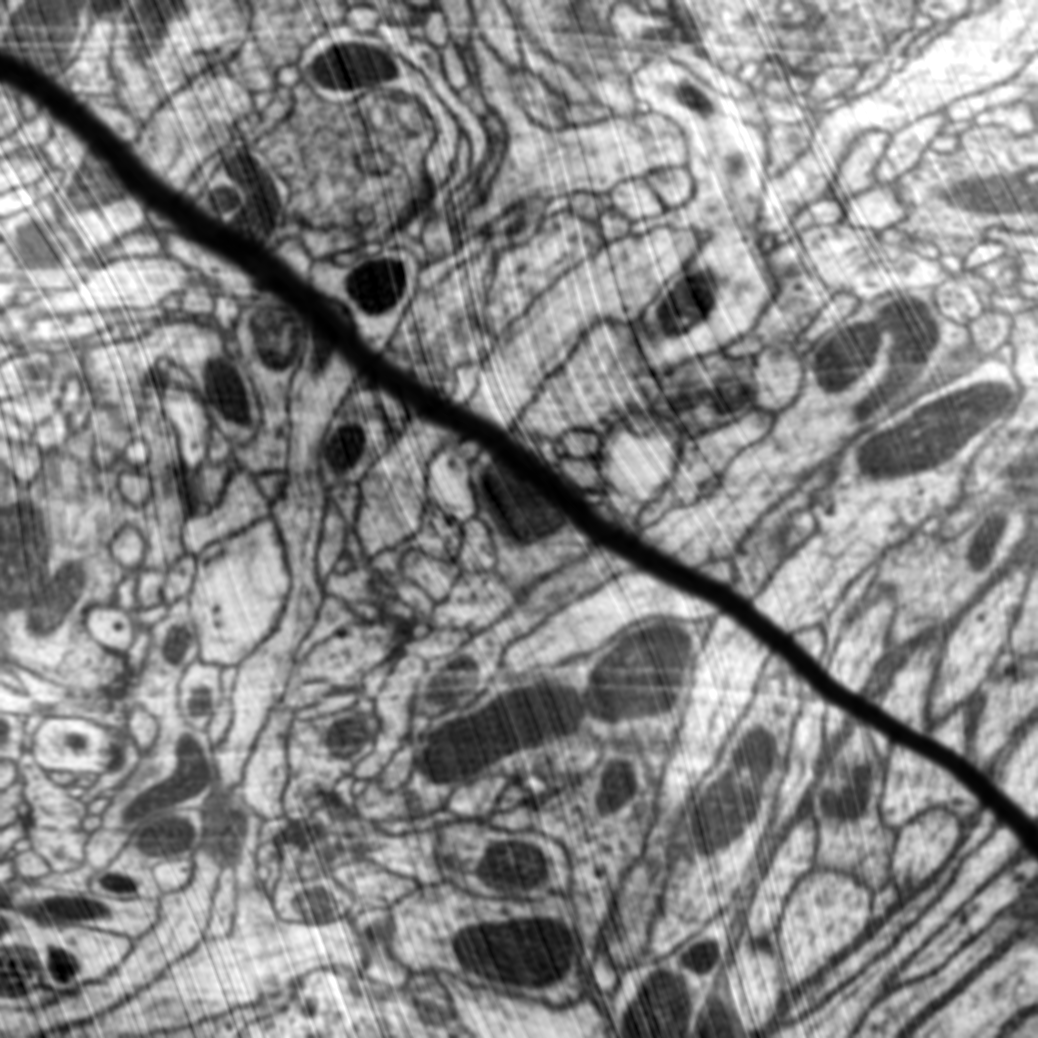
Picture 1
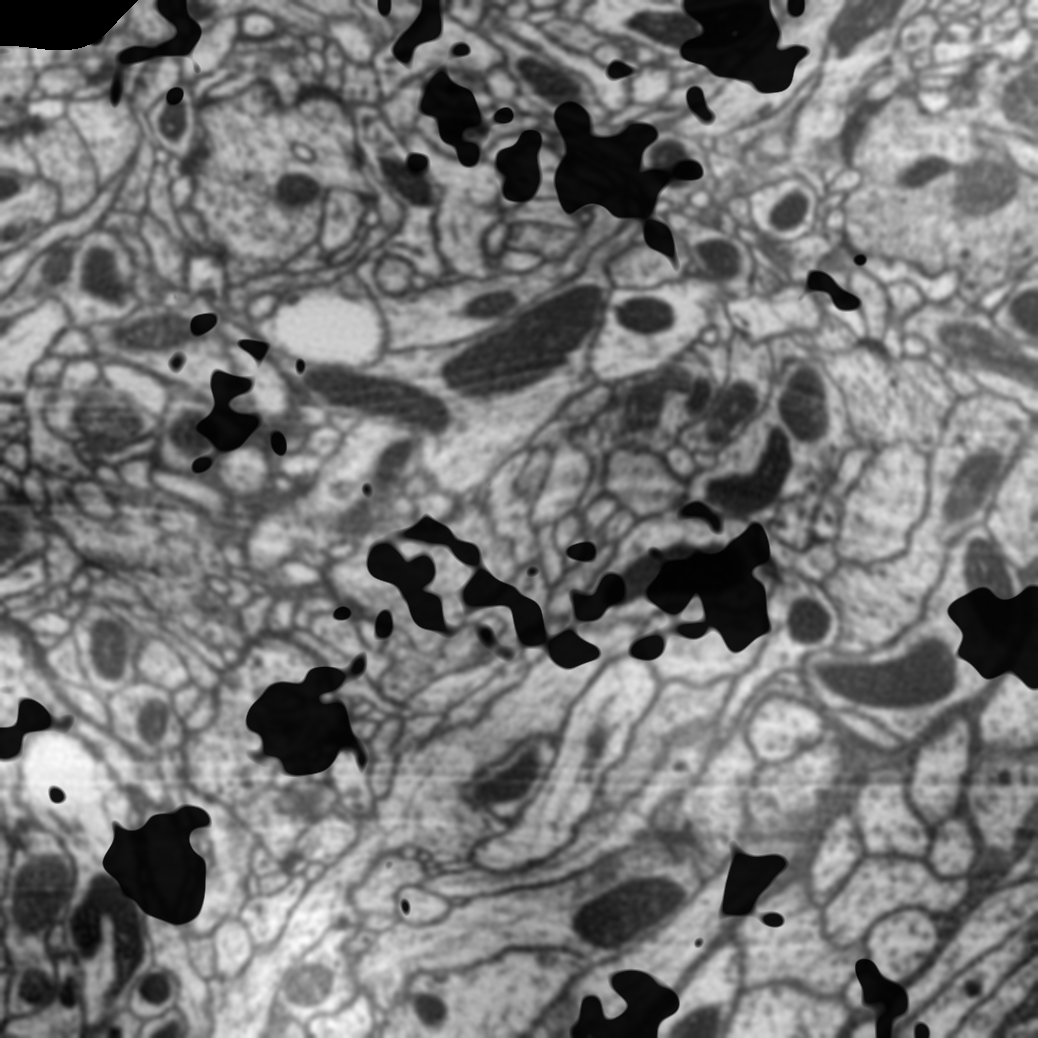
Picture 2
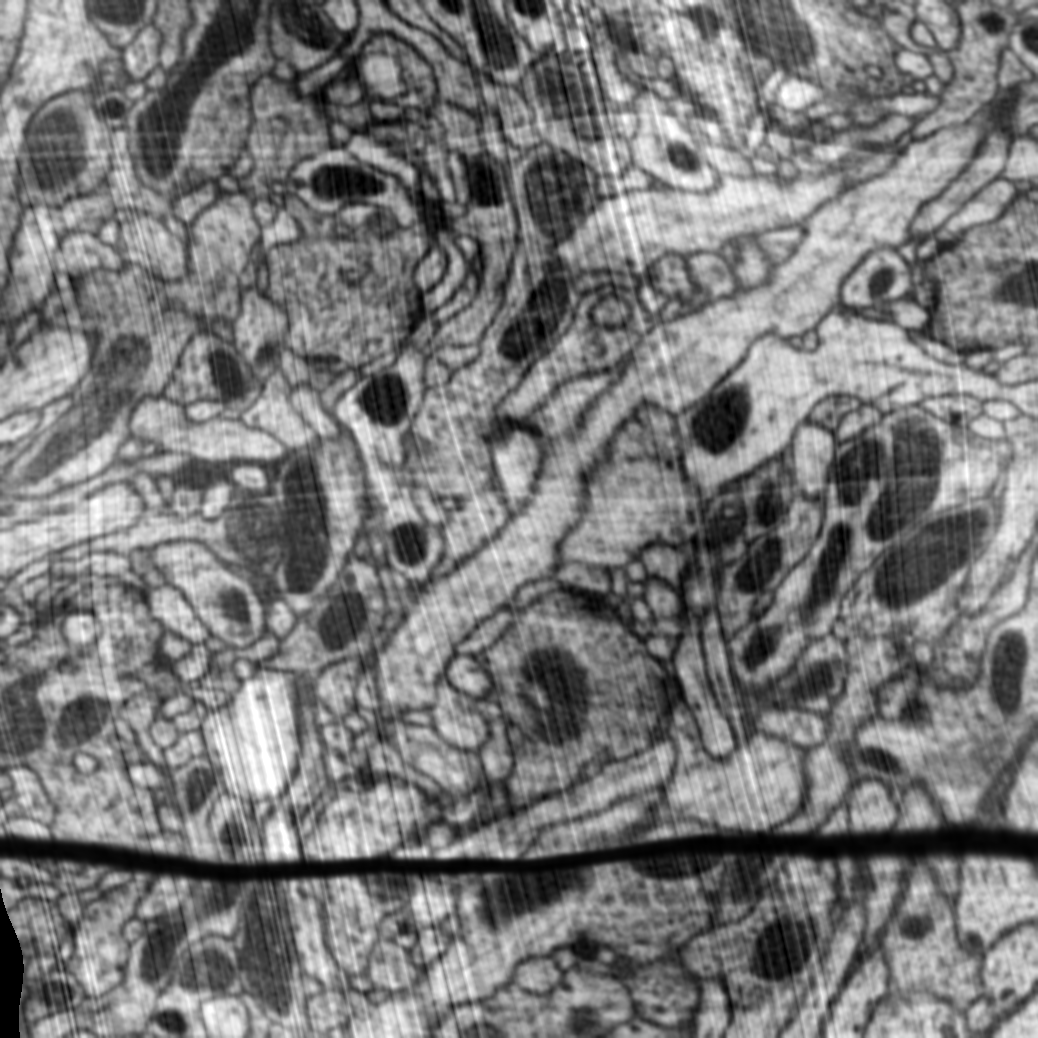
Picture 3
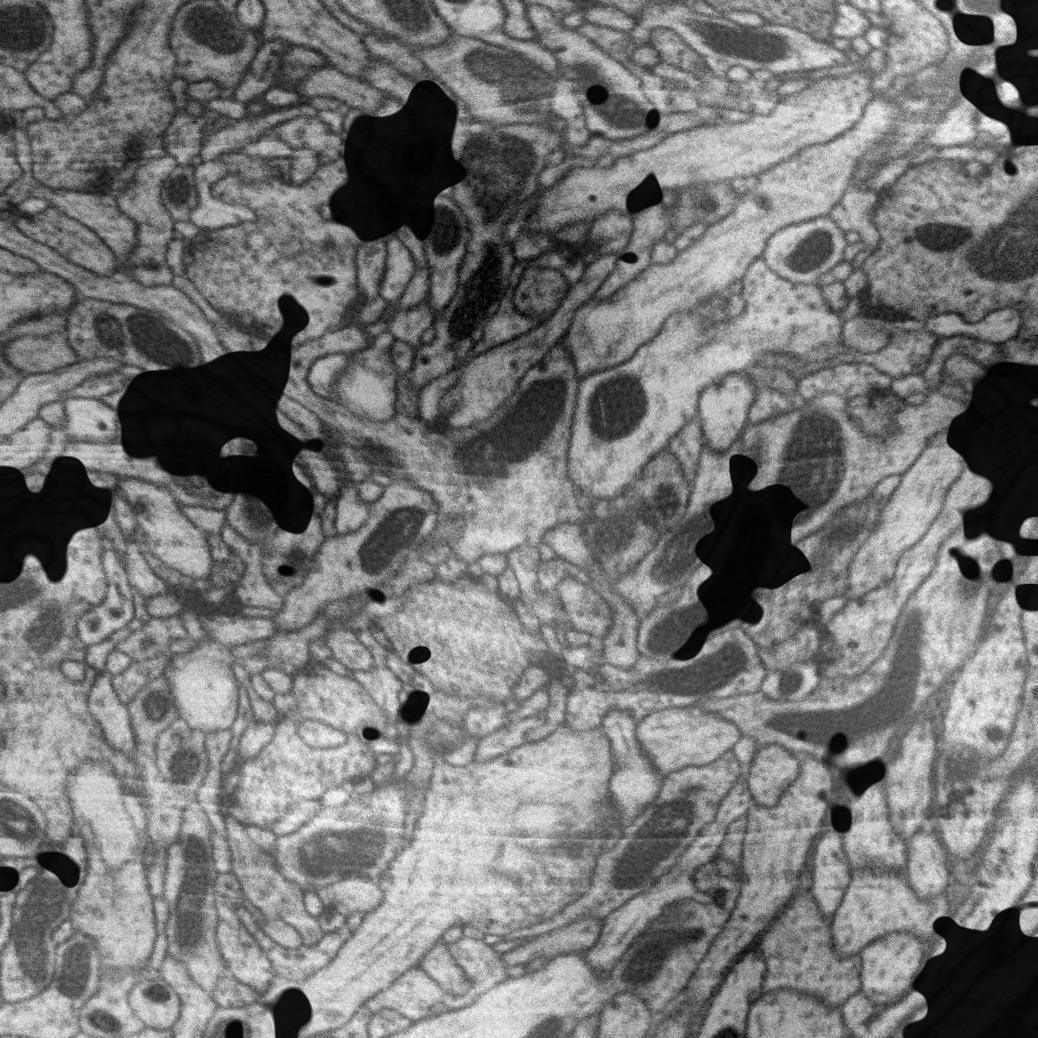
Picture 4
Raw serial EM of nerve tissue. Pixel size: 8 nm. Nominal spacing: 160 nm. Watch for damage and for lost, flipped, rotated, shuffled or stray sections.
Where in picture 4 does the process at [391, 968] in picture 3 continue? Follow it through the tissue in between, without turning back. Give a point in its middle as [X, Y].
[274, 896]

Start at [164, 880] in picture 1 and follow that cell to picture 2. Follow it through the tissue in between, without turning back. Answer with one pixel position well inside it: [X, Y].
[155, 993]

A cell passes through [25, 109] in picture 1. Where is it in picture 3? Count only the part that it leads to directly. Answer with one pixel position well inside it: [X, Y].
[78, 253]

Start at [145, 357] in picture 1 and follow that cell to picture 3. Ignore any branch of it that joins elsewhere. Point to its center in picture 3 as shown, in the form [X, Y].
[230, 607]

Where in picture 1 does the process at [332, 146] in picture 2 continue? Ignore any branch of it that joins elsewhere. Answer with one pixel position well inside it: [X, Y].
[318, 146]

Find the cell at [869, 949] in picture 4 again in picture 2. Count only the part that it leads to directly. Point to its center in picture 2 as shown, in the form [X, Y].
[903, 943]

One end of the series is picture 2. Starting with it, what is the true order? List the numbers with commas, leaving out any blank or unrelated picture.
2, 4, 3, 1

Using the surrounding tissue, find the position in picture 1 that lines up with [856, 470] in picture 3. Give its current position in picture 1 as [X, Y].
[835, 360]

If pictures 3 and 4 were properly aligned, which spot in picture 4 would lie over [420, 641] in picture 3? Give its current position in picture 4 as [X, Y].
[355, 602]

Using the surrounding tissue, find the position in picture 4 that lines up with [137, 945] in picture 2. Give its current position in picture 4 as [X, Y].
[145, 950]

